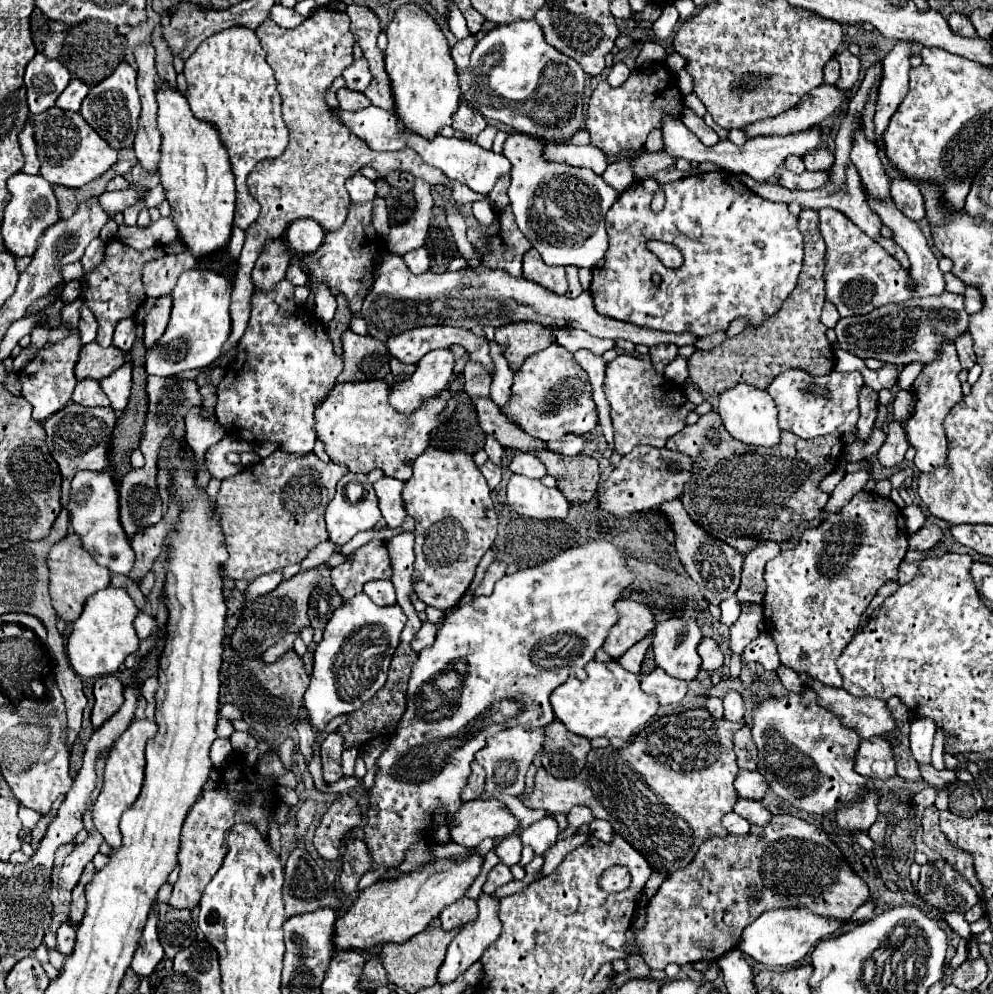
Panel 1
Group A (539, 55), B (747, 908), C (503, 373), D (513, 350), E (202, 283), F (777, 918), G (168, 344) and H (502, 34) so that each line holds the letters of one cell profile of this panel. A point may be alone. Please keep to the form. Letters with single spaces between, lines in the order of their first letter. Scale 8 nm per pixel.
A H
B
C
D
E G
F

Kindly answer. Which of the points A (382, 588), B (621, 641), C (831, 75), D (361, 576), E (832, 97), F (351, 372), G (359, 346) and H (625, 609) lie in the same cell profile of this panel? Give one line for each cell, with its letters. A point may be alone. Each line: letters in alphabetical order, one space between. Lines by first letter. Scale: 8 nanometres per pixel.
A
B H
C
D
E
F G

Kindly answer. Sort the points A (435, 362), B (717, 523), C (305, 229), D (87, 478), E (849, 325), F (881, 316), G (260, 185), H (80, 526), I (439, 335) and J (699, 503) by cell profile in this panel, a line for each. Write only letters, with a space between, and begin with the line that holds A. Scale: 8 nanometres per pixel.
A
B J
C
D H
E F
G
I

